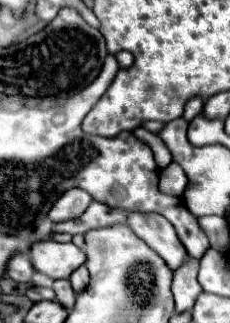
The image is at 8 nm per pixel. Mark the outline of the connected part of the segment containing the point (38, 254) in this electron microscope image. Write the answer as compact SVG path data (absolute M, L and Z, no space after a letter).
M46 239L32 243L30 261L40 273L52 279L66 279L74 269L86 263L86 255L74 243L56 243Z

